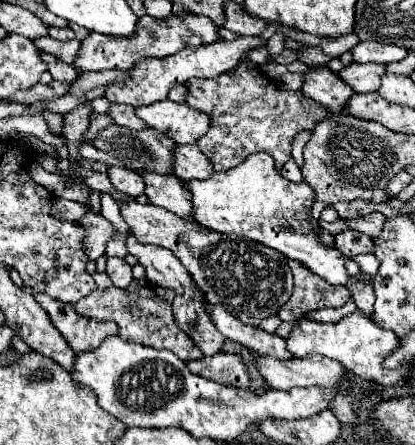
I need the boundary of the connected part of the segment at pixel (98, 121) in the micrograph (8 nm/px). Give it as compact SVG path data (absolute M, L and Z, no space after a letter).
M94 112L94 116L90 118L90 128L88 128L86 134L84 134L86 142L92 140L94 136L98 136L98 130L102 130L104 126L110 126L110 124L114 124L110 116L106 116L106 114L96 114L96 112Z

